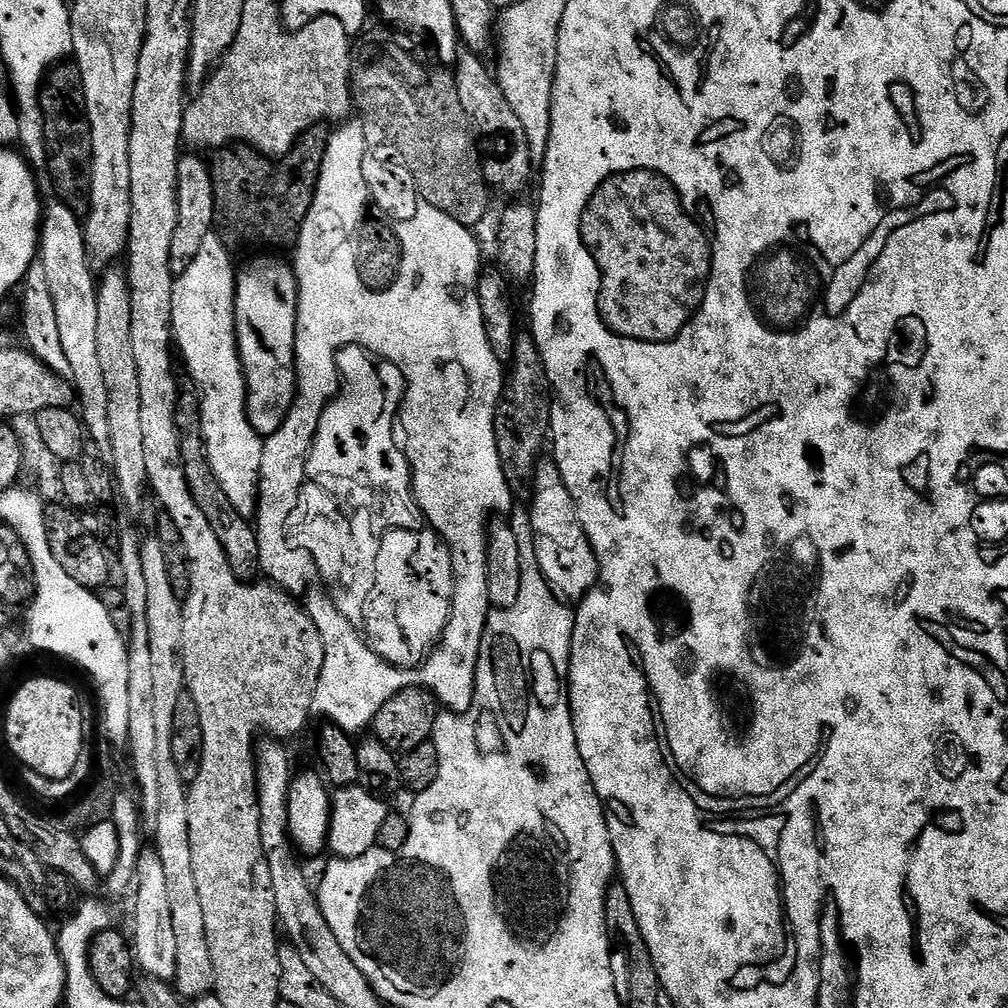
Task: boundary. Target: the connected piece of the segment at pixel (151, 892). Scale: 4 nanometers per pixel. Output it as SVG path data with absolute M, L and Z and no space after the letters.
M145 847L136 863L134 892L136 888L136 905L132 908L132 932L130 943L134 964L144 971L150 980L175 981L178 970L178 953L174 939L174 921L170 915L170 898L166 891L166 870L162 870L162 858L155 847Z

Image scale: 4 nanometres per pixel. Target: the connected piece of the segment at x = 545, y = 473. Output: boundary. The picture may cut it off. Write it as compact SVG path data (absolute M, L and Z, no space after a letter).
M551 458L541 459L532 474L532 495L530 497L532 514L532 530L536 534L536 557L540 572L552 588L552 593L565 602L579 602L592 587L600 574L598 558L590 546L590 538L586 538L586 530L582 530L582 522L578 518L578 510L574 506L574 498L570 498L570 490L566 490L566 482L562 482L562 474L556 461Z

